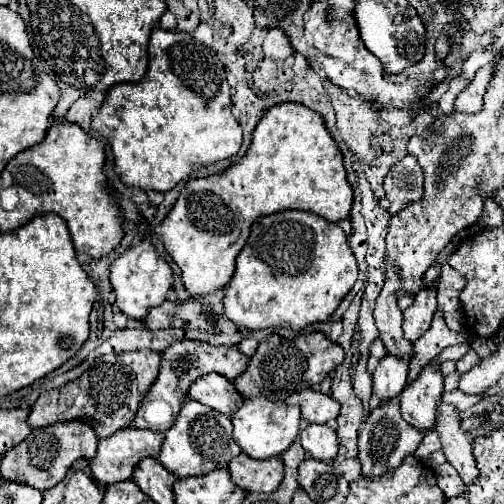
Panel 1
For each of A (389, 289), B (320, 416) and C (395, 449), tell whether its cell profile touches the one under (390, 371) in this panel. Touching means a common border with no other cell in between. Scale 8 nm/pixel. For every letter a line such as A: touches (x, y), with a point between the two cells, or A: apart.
A: touches (398, 358)
B: apart
C: touches (389, 399)

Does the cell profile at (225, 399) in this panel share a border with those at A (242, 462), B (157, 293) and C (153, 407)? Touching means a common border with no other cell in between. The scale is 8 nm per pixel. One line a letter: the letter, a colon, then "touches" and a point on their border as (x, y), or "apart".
A: apart
B: apart
C: touches (206, 374)

